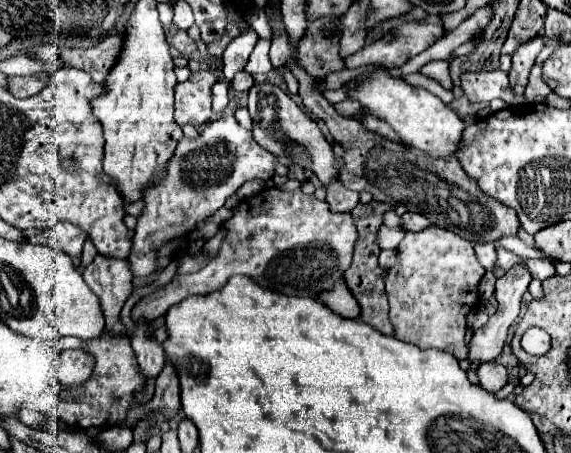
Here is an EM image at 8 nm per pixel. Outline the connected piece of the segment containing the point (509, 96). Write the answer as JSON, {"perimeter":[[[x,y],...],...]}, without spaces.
{"perimeter":[[[481,71],[481,73],[463,73],[461,87],[469,101],[489,103],[493,99],[503,99],[507,105],[521,105],[525,97],[515,97],[507,73],[497,71]]]}

